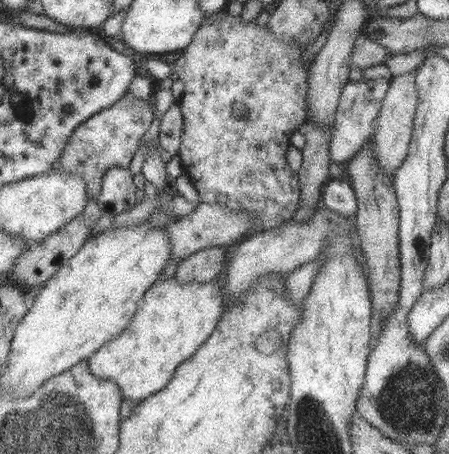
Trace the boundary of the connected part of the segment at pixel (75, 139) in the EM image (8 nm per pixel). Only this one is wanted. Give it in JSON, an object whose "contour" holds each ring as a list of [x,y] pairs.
{"contour":[[[129,91],[114,106],[93,115],[76,129],[66,152],[60,156],[52,171],[80,173],[88,182],[88,197],[98,200],[103,190],[103,179],[108,171],[114,167],[131,168],[136,153],[140,150],[140,141],[156,117],[154,110],[156,107],[152,101],[140,99]]]}

